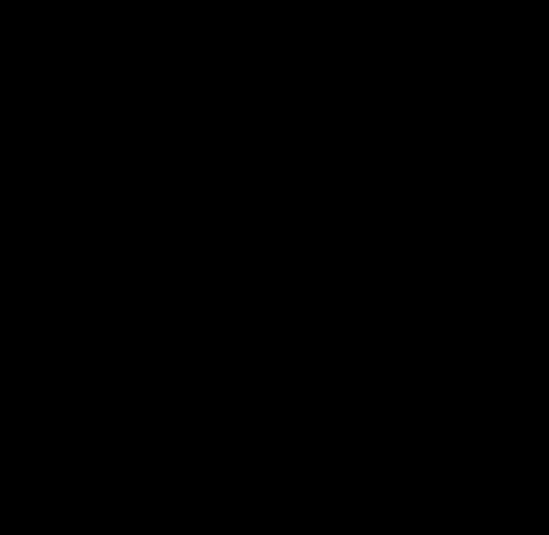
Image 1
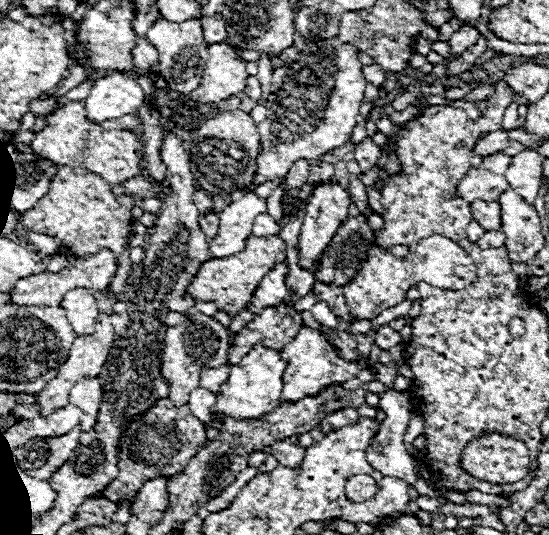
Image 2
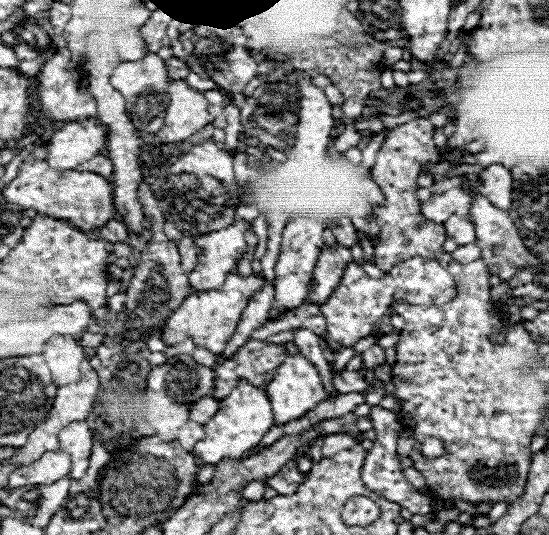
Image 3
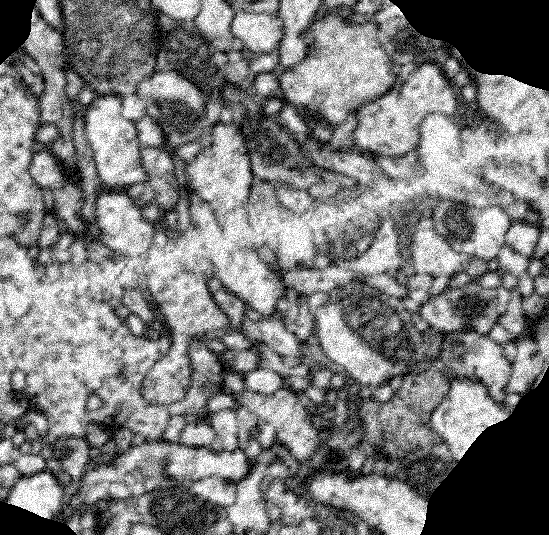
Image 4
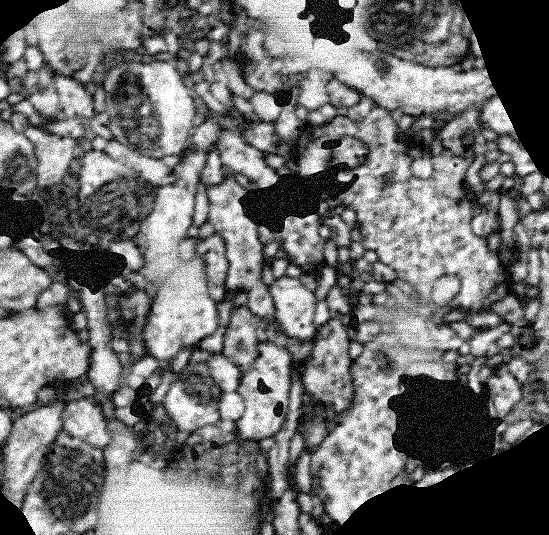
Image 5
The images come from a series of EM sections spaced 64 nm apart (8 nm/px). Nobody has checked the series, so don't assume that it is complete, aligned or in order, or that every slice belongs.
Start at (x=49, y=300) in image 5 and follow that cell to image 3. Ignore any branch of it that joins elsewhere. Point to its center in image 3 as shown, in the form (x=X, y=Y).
(x=115, y=231)

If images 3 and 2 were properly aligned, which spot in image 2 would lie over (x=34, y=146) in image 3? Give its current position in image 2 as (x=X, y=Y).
(x=65, y=99)

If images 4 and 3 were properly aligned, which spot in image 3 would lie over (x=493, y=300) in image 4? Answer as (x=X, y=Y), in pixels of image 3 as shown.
(x=193, y=40)

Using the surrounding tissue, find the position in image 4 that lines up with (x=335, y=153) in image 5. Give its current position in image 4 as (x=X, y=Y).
(x=179, y=376)

